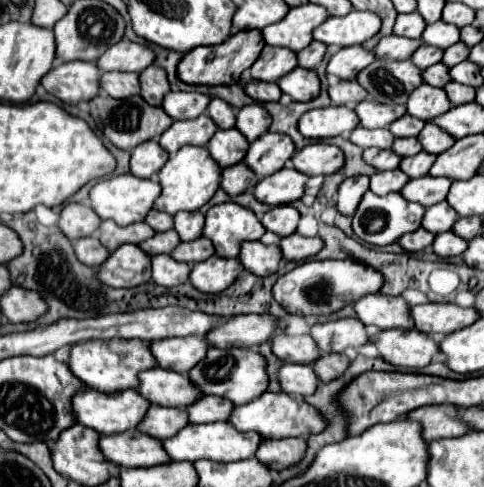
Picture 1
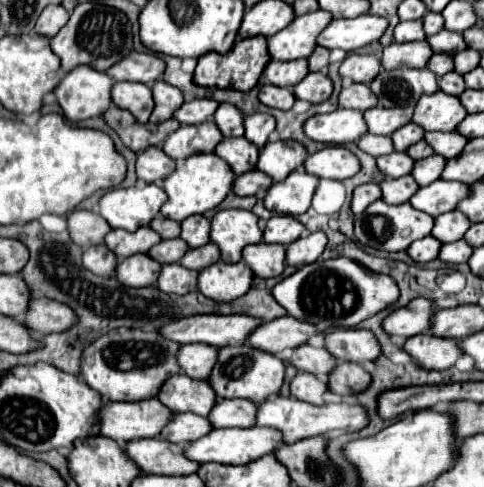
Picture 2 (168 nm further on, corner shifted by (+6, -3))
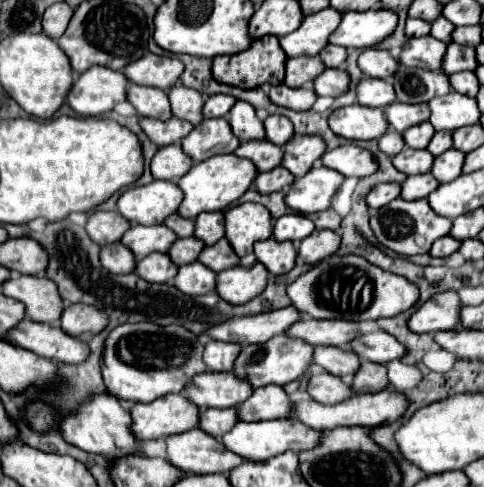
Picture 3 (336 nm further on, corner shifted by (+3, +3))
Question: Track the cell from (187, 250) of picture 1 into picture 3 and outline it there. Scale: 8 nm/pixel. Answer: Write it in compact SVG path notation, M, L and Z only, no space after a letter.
M226 238L218 240L218 244L214 244L214 246L206 246L198 260L204 262L214 272L222 272L226 268L234 268L234 266L242 264Z

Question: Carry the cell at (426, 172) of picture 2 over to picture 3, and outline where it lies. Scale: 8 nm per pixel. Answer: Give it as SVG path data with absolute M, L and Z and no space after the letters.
M452 148L452 150L436 156L434 166L432 166L432 174L440 182L452 182L452 180L456 180L462 174L464 158L466 158L464 152L458 152L458 150Z

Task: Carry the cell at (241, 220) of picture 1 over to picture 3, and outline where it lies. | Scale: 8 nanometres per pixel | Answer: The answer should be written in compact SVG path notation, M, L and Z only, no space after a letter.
M246 202L226 212L226 238L244 258L254 252L254 242L272 236L272 216L262 204Z

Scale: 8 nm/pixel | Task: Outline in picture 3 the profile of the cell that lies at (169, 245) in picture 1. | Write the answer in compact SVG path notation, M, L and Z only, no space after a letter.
M178 238L176 244L172 244L168 256L172 258L174 264L184 266L184 264L192 264L198 260L200 252L204 250L204 242L198 238Z

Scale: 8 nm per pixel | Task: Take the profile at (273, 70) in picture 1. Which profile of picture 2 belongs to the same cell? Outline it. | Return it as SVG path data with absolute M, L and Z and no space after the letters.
M271 60L263 70L263 78L273 86L293 88L301 78L305 78L307 72L309 68L305 60L289 60L289 62Z

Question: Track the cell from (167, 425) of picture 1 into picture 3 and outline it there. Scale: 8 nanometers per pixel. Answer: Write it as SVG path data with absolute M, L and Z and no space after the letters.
M208 408L208 410L200 412L200 424L198 426L214 438L222 438L238 420L240 418L238 418L236 408L226 408L226 410Z

